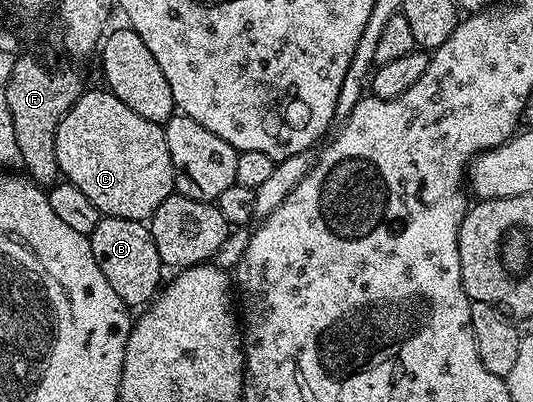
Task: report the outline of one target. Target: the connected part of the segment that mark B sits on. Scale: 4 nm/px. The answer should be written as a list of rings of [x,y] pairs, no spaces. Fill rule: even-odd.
[[[101,216],[98,227],[94,227],[90,236],[94,259],[98,267],[102,267],[102,275],[106,275],[118,299],[122,299],[129,307],[147,306],[162,285],[162,280],[160,281],[162,266],[158,259],[158,247],[154,247],[154,239],[147,224],[121,217]]]

